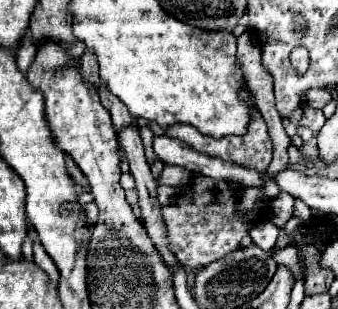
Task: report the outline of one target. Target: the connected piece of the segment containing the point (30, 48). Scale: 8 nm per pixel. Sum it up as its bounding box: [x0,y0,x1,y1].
[16,37,36,75]

